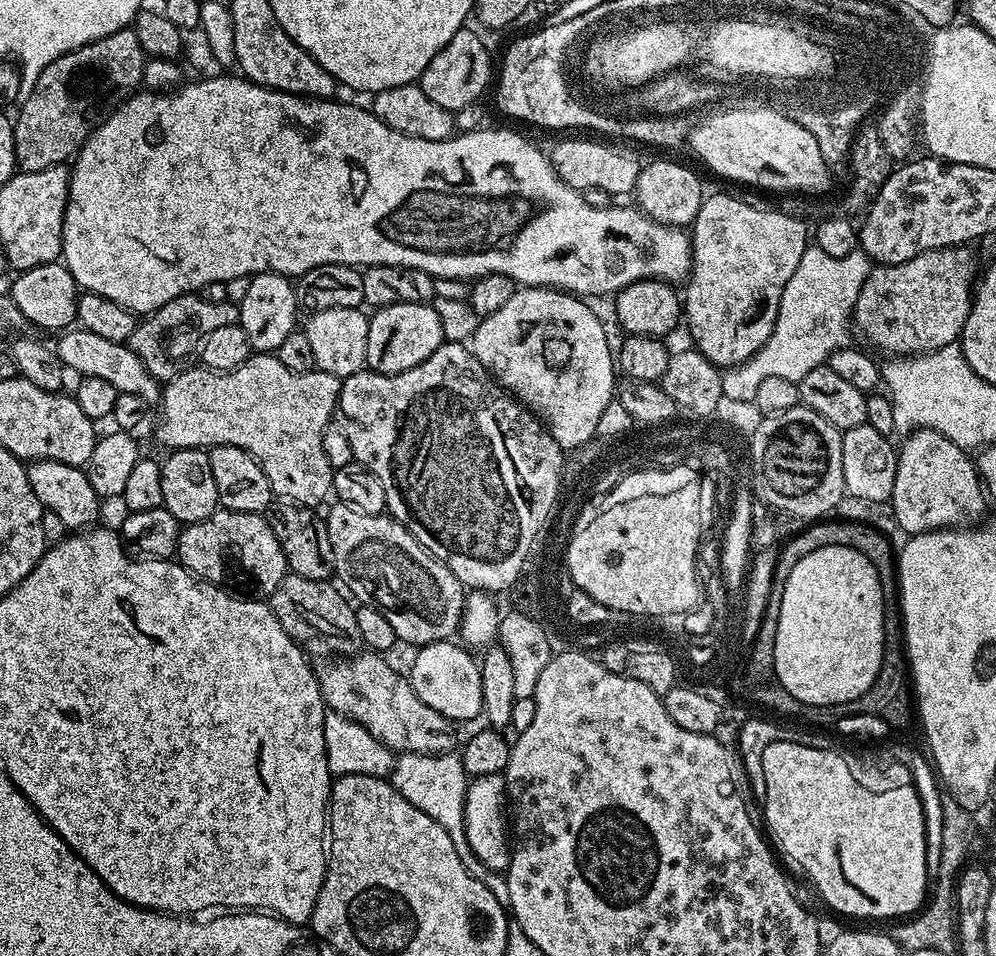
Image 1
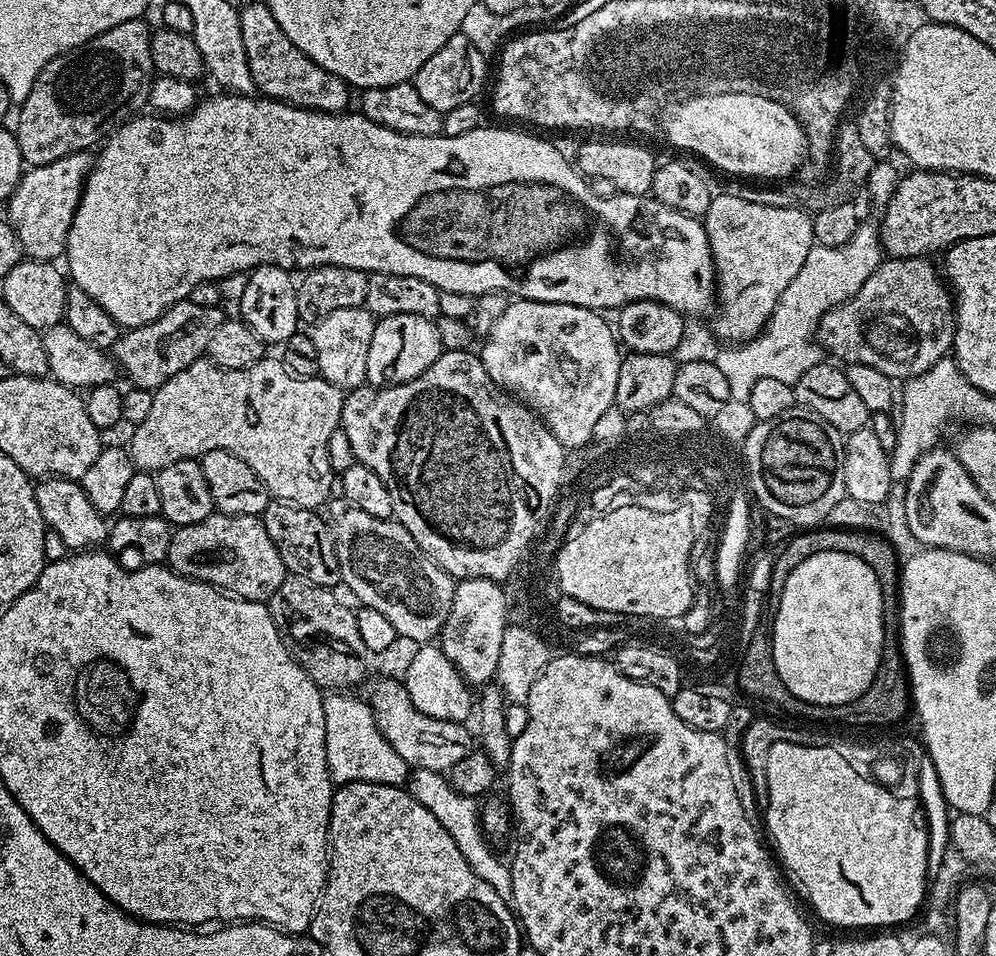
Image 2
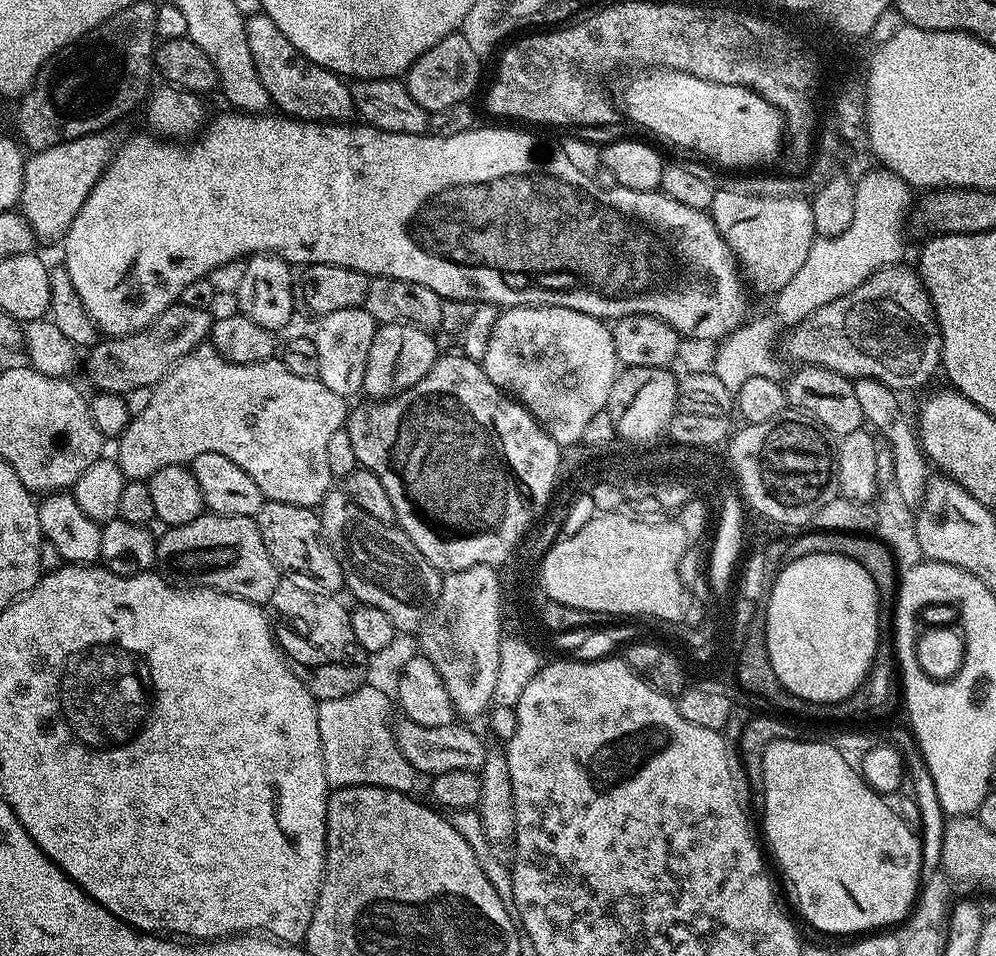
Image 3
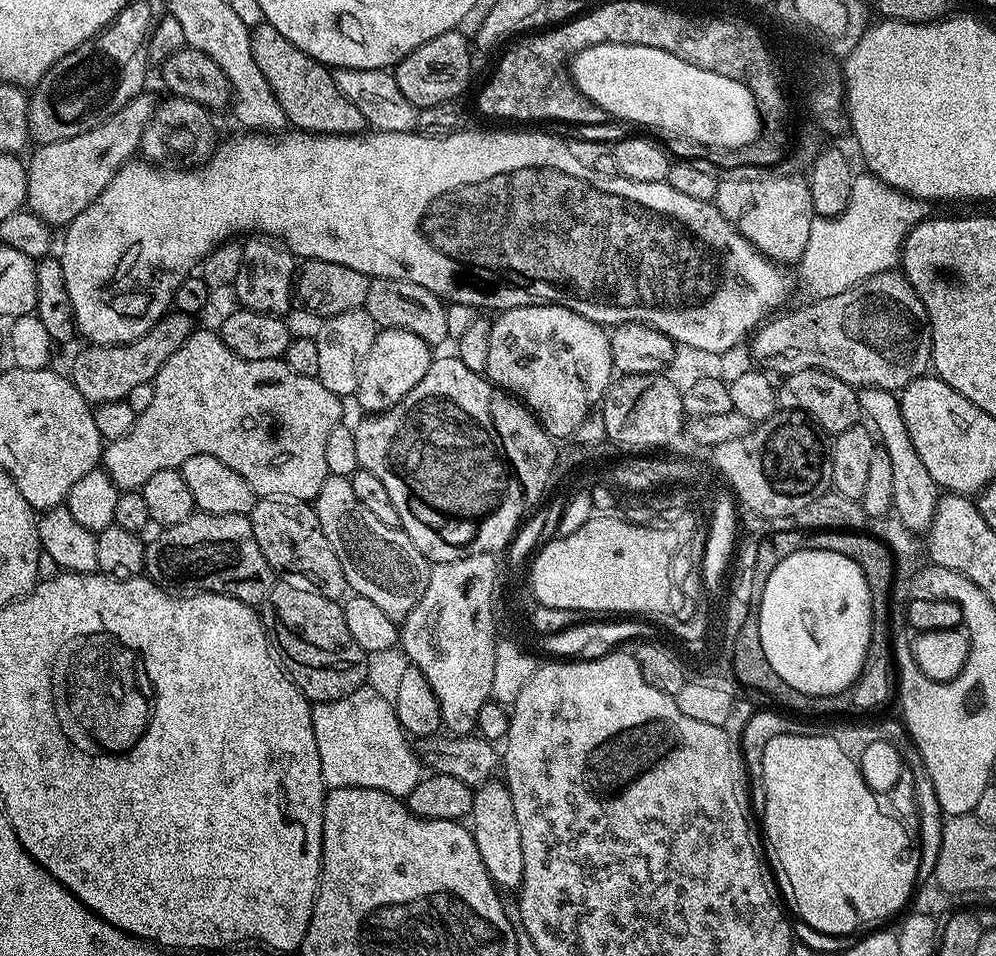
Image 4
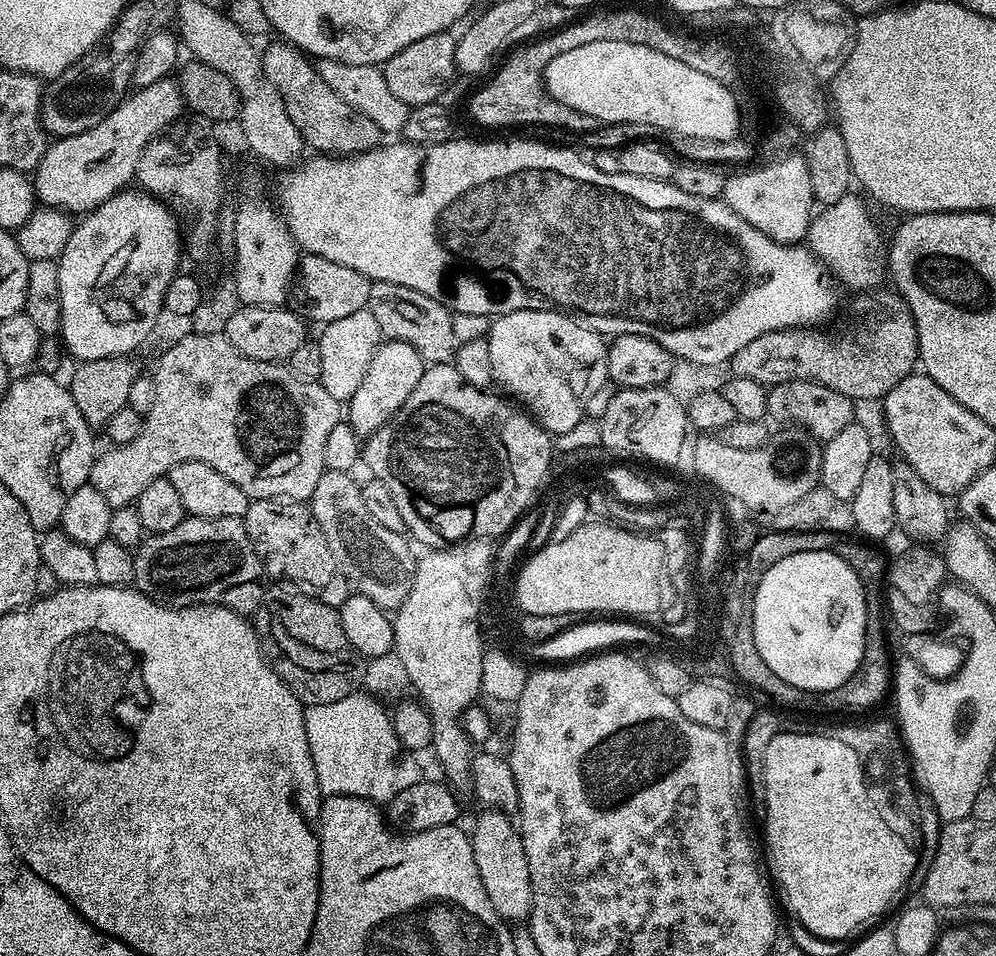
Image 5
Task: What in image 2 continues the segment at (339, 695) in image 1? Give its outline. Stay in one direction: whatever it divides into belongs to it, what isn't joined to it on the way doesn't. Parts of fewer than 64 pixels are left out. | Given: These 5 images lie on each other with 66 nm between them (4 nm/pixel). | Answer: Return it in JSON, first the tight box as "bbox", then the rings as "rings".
{"bbox":[370,678,474,773],"rings":[[[380,678],[376,684],[376,693],[370,696],[372,713],[378,730],[402,754],[402,758],[413,769],[425,768],[435,772],[447,773],[454,762],[466,758],[473,747],[474,740],[468,737],[467,727],[458,721],[442,721],[424,714],[415,708],[410,696],[399,679]]]}

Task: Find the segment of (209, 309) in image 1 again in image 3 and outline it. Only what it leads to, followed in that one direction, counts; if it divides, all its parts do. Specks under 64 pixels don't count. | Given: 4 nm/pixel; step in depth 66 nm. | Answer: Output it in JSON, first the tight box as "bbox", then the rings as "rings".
{"bbox":[87,302,213,394],"rings":[[[177,302],[140,332],[101,339],[87,355],[88,372],[95,387],[99,391],[121,394],[155,387],[182,357],[209,339],[213,319],[213,313],[209,310],[194,310],[194,306]]]}

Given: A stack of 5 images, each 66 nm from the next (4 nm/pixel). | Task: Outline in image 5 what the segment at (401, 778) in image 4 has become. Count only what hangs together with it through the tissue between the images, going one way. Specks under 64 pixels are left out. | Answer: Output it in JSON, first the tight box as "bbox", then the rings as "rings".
{"bbox":[306,690,422,806],"rings":[[[357,690],[338,702],[307,705],[306,742],[310,742],[314,774],[318,774],[324,796],[357,796],[384,806],[418,783],[422,772],[417,757],[399,741],[389,709],[378,704],[373,695],[362,693]]]}

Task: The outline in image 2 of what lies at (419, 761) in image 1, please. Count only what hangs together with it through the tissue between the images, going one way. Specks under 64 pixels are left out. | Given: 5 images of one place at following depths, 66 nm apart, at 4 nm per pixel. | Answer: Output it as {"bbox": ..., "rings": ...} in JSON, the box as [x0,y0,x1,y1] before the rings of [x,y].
{"bbox":[406,768,512,905],"rings":[[[417,768],[409,775],[406,781],[406,791],[415,800],[422,802],[422,806],[426,806],[426,810],[430,810],[430,814],[434,814],[434,818],[438,818],[438,822],[442,822],[442,826],[446,826],[450,838],[454,838],[454,846],[458,846],[458,850],[462,850],[462,858],[466,858],[466,862],[470,862],[470,870],[474,870],[474,874],[478,874],[478,878],[482,878],[482,882],[487,882],[494,889],[494,894],[498,894],[498,898],[502,898],[502,902],[511,905],[512,870],[505,861],[503,864],[492,853],[490,848],[492,846],[486,841],[484,829],[480,826],[481,811],[478,809],[477,801],[471,796],[455,792],[448,783],[445,773],[425,768]]]}

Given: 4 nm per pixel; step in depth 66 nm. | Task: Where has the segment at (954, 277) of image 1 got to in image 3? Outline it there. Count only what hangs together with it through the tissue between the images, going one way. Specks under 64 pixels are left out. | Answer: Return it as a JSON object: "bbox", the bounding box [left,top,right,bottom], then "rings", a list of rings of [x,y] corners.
{"bbox":[787,262,942,390],"rings":[[[897,262],[879,268],[854,290],[832,297],[830,303],[814,310],[814,314],[787,333],[789,354],[800,360],[796,362],[801,365],[817,364],[849,378],[874,378],[897,390],[922,387],[942,364],[940,324],[936,321],[932,300],[920,280],[919,271],[915,267],[903,266],[903,263]]]}

